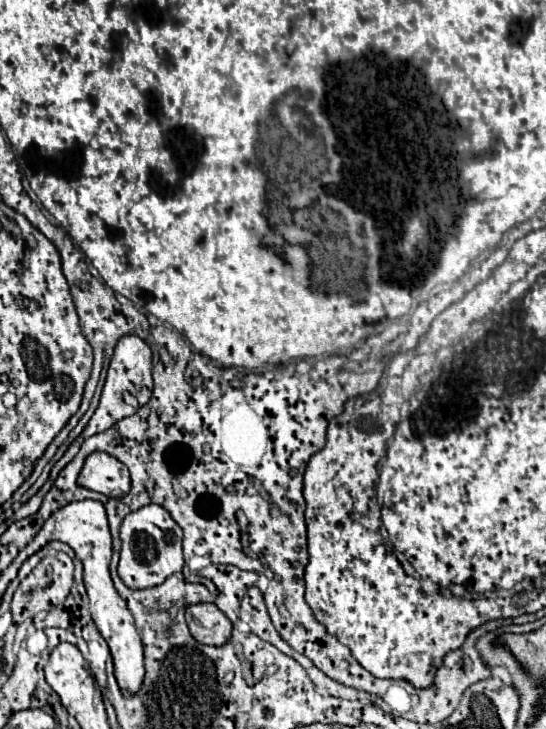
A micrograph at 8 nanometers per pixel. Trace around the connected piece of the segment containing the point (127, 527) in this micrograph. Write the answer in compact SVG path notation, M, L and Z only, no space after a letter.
M148 504L128 514L120 526L120 562L118 576L132 590L144 590L162 584L168 576L176 574L184 566L182 558L182 528L172 520L170 512L158 504Z

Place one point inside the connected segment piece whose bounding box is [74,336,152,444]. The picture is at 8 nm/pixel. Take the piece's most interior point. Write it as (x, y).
(128, 386)

